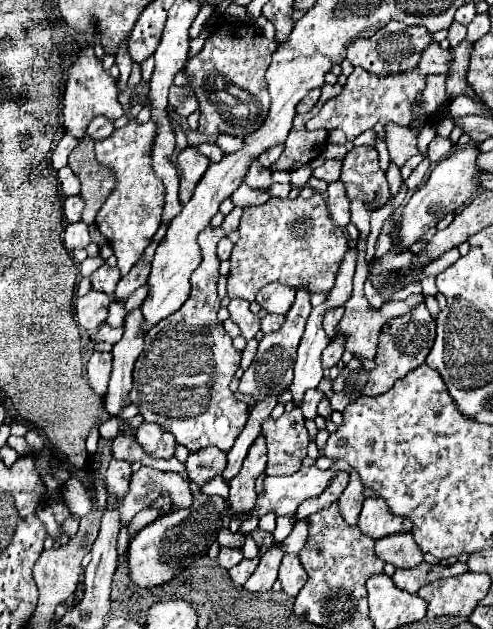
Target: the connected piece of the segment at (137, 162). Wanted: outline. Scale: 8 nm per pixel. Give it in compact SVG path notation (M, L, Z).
M132 121L126 127L116 129L110 137L96 141L94 147L98 163L108 167L116 177L114 189L110 191L96 215L96 227L110 241L122 275L126 275L132 269L132 265L140 259L142 251L148 247L152 235L160 227L164 189L162 181L158 181L154 171L150 169L150 149L154 131L156 125L152 121L144 125Z

